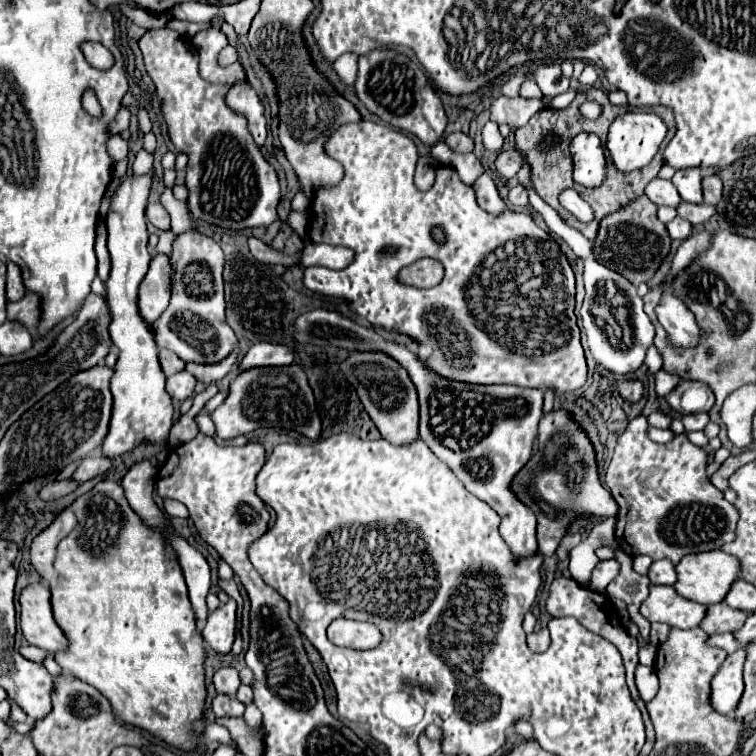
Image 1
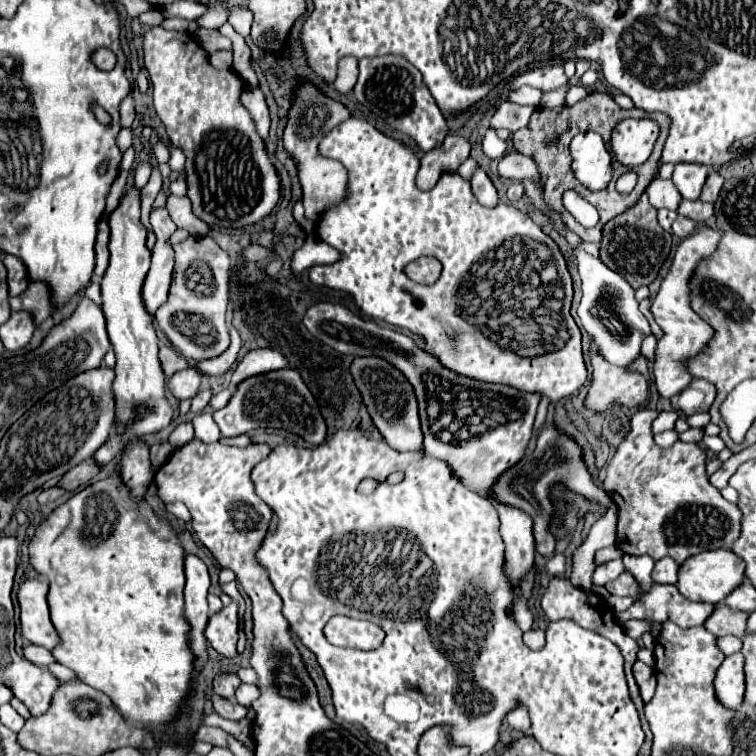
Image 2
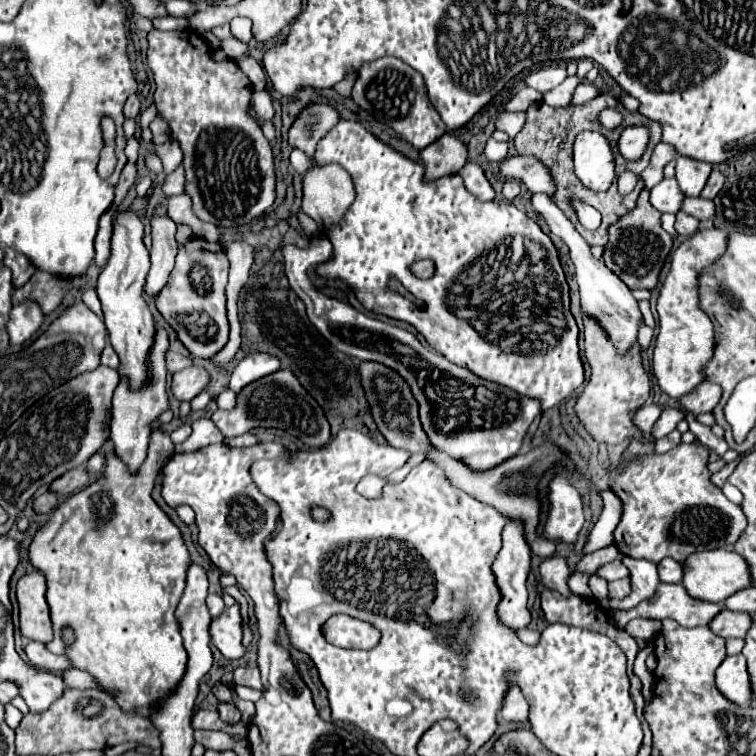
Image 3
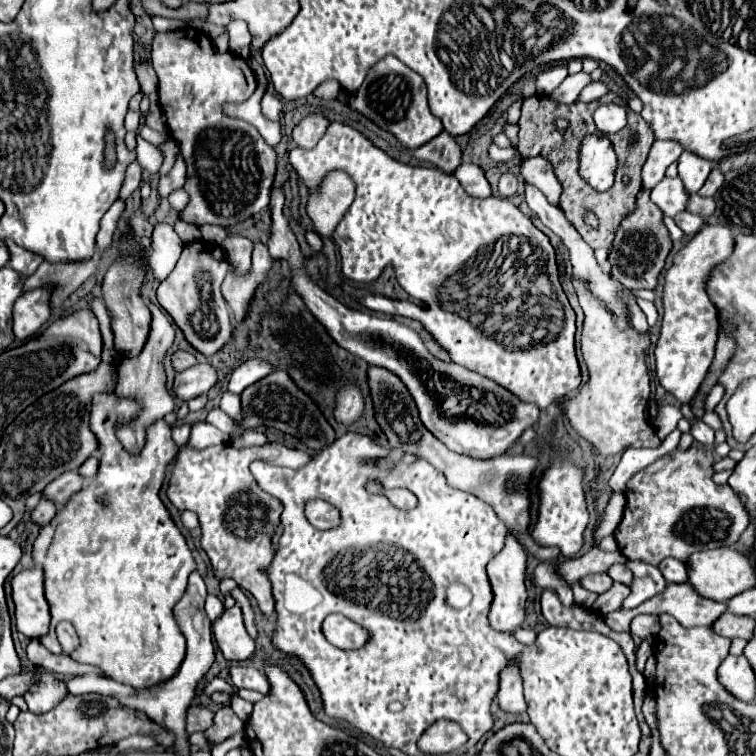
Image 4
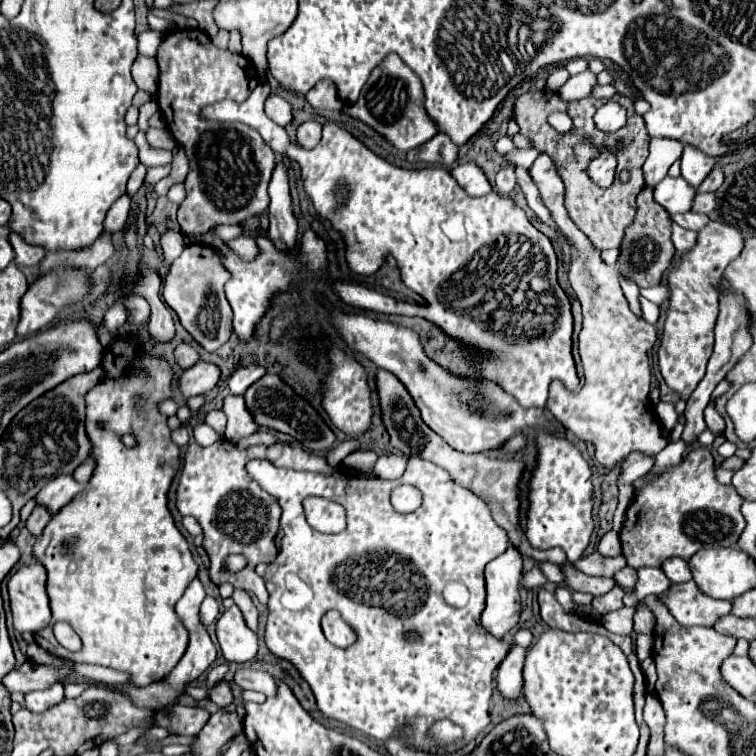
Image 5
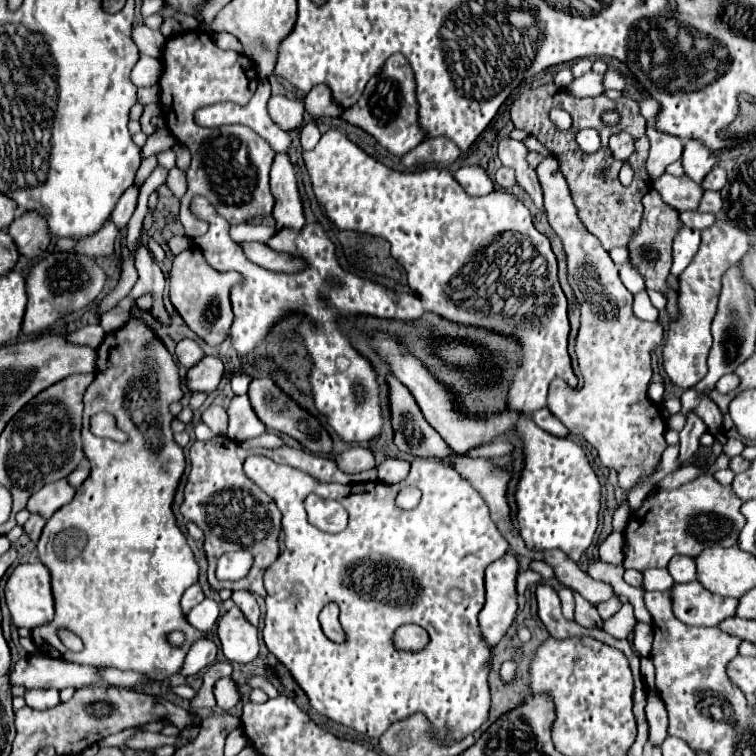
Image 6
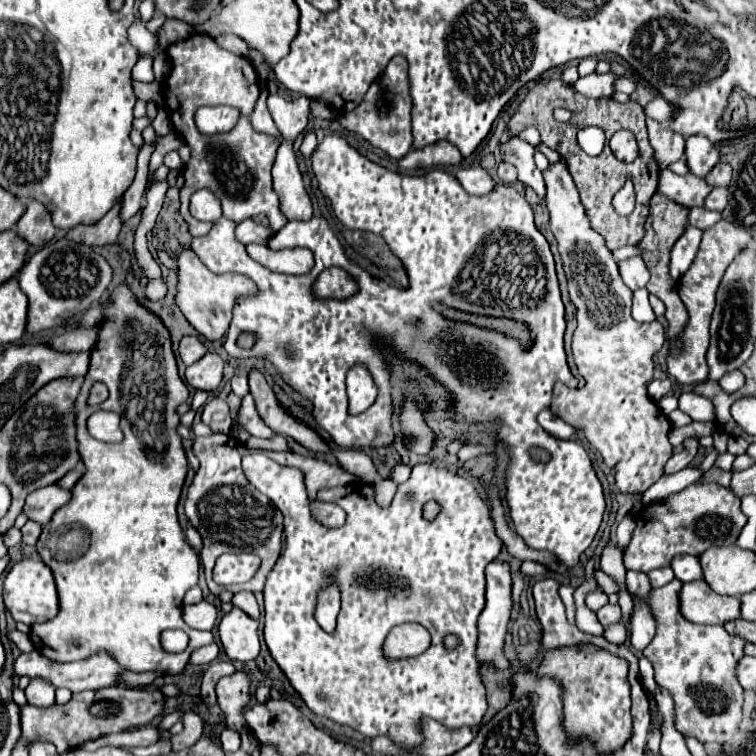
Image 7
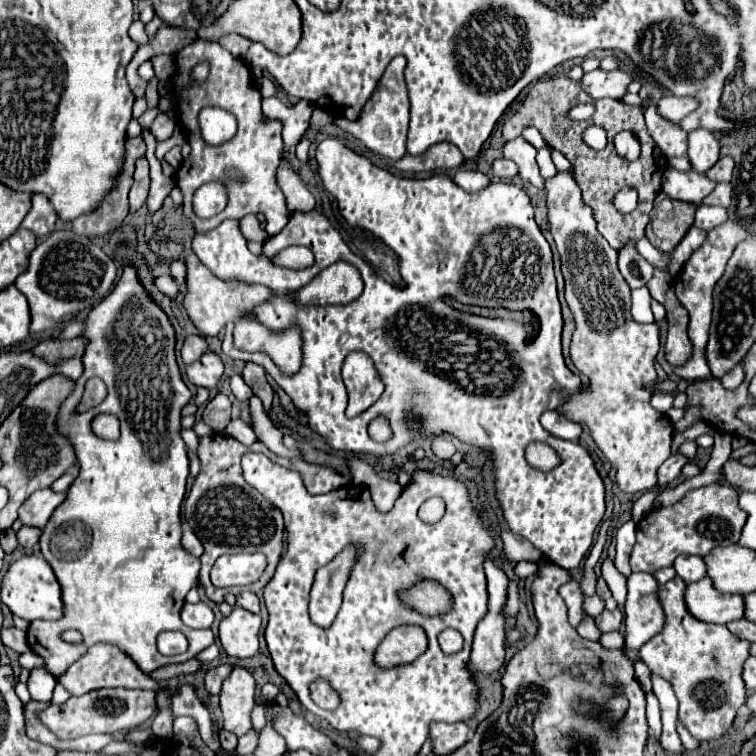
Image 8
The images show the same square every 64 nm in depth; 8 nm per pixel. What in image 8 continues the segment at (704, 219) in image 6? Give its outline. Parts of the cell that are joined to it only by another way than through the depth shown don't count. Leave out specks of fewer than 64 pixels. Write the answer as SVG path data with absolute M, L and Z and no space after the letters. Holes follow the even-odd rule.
M698 206L696 210L696 220L694 220L694 226L702 228L702 230L712 230L720 224L724 224L728 220L728 212L726 208L722 206Z

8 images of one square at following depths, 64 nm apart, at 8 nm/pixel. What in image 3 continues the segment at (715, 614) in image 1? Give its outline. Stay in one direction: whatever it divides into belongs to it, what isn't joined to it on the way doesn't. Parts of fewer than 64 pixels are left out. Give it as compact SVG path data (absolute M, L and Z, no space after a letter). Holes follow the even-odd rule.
M722 610L712 622L710 628L714 630L714 634L722 636L722 638L746 638L748 628L752 626L752 616L748 614L734 614L732 610Z

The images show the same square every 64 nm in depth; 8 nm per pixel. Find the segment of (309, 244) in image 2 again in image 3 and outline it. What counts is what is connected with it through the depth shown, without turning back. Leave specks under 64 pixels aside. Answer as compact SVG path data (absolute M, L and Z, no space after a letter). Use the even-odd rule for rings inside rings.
M312 238L310 248L306 250L294 244L282 244L280 252L284 256L290 288L306 304L308 318L316 330L344 354L356 356L364 362L380 362L406 380L420 406L424 432L430 442L434 442L434 448L454 458L462 458L462 462L466 462L472 470L488 470L490 466L498 466L498 462L518 454L528 426L540 412L540 402L522 398L510 388L478 378L464 366L454 366L440 352L422 346L420 340L406 328L362 314L350 304L330 298L314 288L306 268L325 263L332 256L332 244L326 238Z

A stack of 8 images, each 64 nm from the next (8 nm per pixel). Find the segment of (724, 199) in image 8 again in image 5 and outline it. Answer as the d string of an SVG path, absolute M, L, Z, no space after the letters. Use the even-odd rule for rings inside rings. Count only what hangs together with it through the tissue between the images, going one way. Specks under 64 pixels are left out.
M706 192L706 194L698 194L698 196L694 198L694 206L692 206L694 212L710 214L714 208L716 208L716 194Z

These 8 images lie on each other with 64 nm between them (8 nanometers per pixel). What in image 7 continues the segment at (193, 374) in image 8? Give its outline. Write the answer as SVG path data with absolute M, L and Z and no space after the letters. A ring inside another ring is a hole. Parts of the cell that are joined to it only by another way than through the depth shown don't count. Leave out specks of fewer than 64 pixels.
M206 352L204 358L186 368L186 380L196 390L212 392L222 382L224 362L216 352Z

